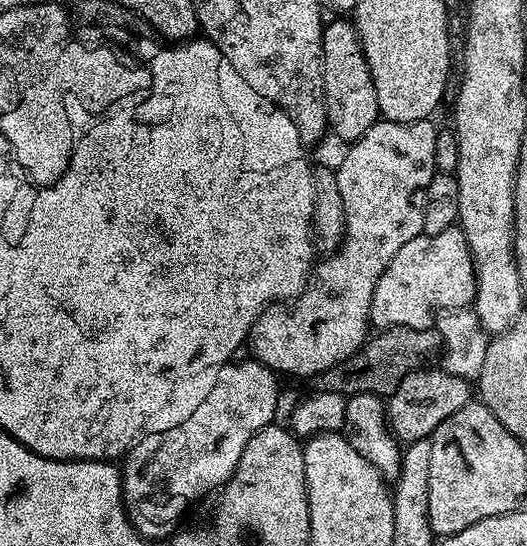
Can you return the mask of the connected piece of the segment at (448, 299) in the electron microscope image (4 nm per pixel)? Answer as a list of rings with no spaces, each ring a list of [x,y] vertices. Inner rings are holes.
[[[455,225],[435,235],[423,233],[408,241],[408,245],[400,245],[400,253],[388,261],[384,273],[376,281],[370,306],[371,324],[378,329],[429,327],[441,312],[470,307],[477,284],[474,255],[461,227]]]

